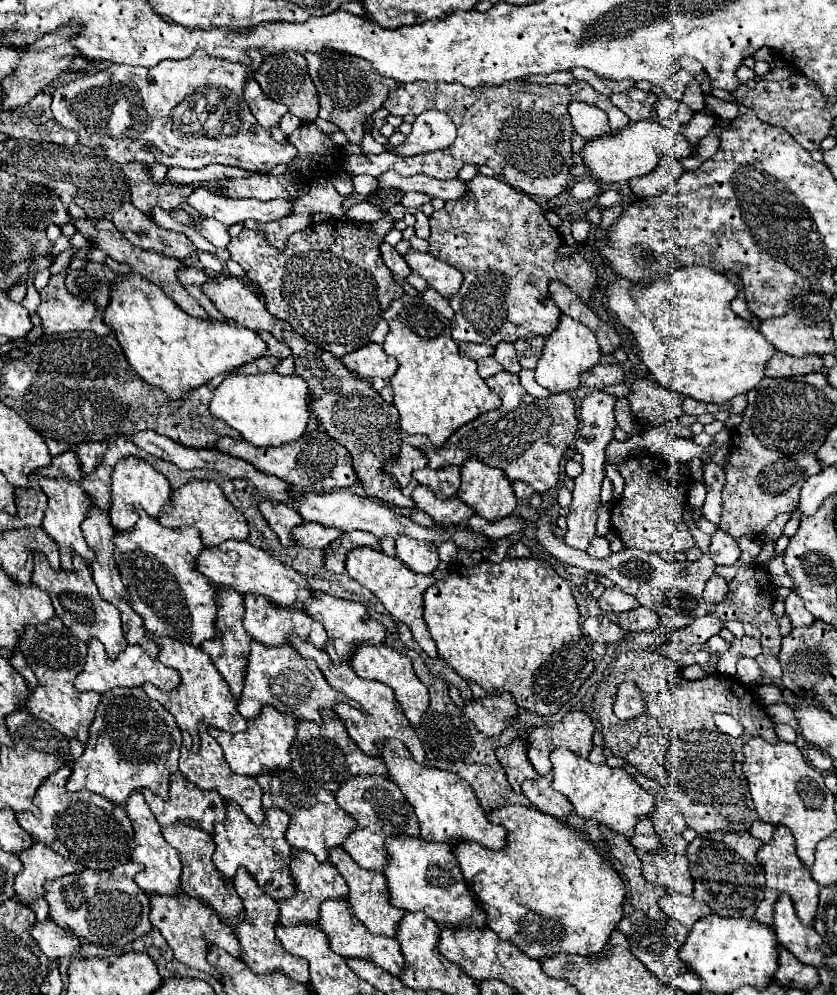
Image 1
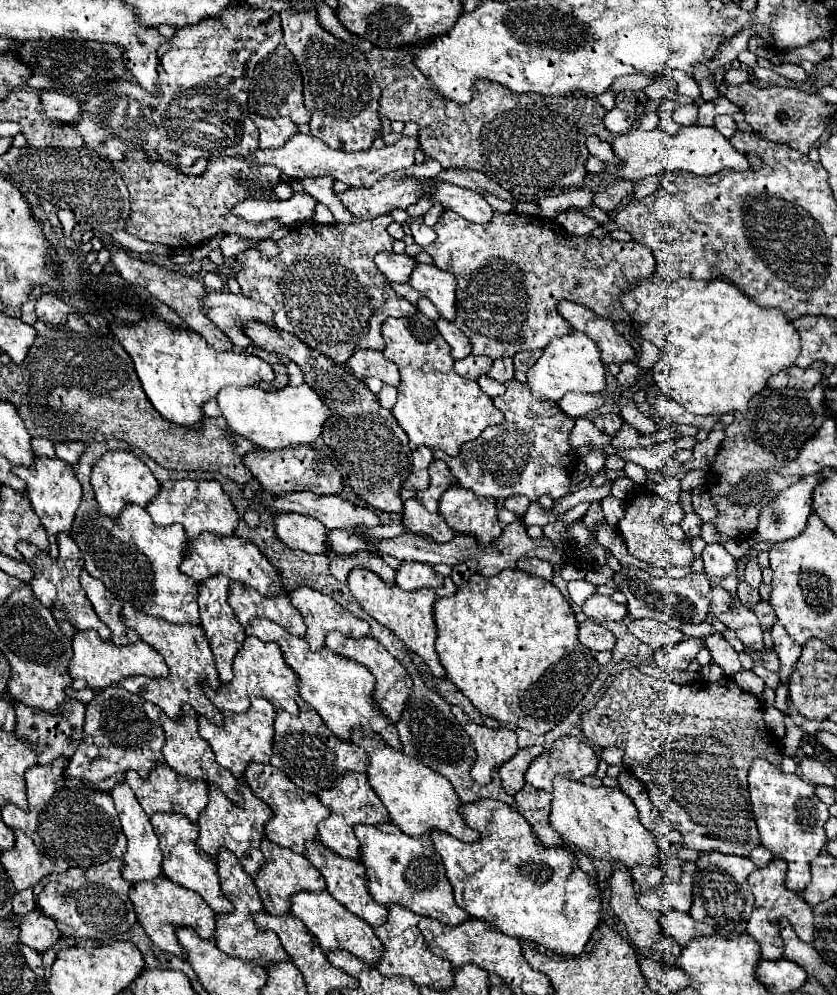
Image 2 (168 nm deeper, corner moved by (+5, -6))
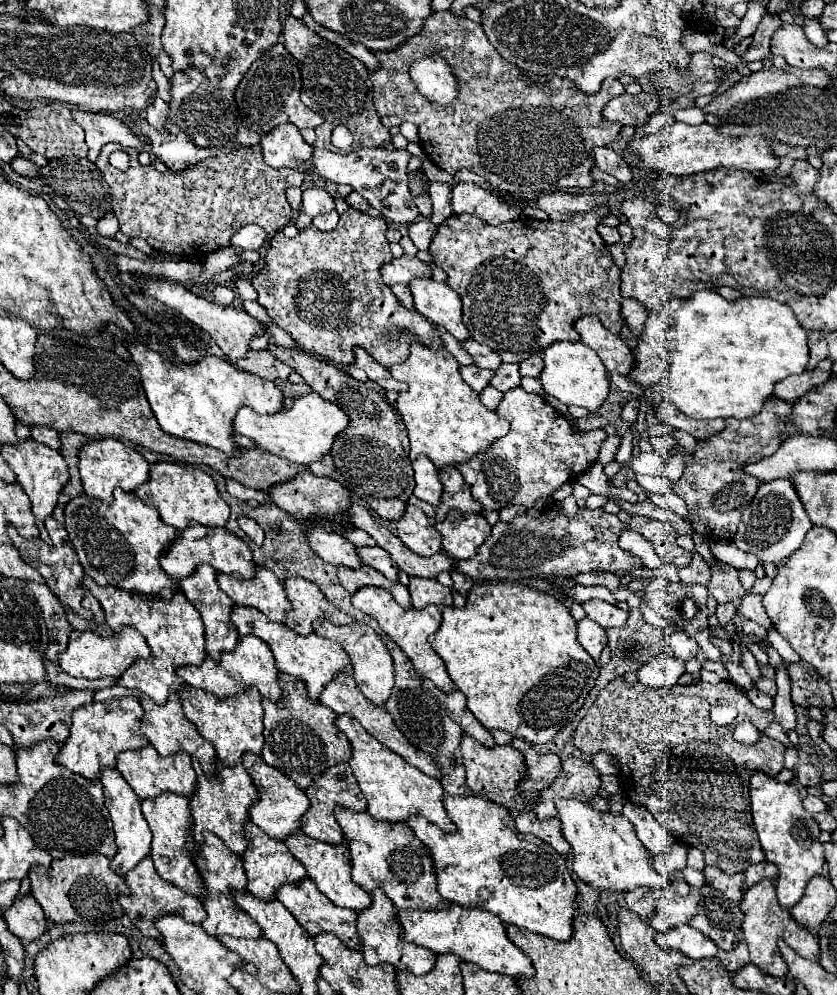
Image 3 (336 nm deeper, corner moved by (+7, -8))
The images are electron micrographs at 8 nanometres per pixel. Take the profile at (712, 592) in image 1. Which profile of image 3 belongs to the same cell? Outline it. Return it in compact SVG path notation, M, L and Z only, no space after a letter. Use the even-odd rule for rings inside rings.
M729 602L729 604L717 604L717 612L715 612L715 616L717 616L717 620L719 620L721 626L725 626L727 622L731 622L733 614L735 614L735 606L733 606L731 602Z

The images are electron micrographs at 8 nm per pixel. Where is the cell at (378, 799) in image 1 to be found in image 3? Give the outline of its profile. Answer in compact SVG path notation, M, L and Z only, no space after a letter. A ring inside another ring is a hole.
M337 764L333 768L329 768L317 782L313 782L307 790L305 790L307 798L311 800L311 808L303 818L303 826L301 830L315 840L321 842L329 842L329 844L343 844L345 836L341 832L341 826L335 820L335 808L343 806L343 808L351 808L355 812L365 812L367 804L365 804L365 796L361 796L359 784L349 768L349 764Z

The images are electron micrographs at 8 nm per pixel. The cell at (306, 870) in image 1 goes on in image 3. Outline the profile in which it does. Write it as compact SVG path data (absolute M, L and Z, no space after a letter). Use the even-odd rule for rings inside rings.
M245 824L245 836L247 836L247 850L243 852L243 864L245 864L245 874L247 874L247 890L259 898L259 900L273 900L275 898L275 892L279 886L283 886L285 882L289 884L295 884L295 882L301 882L307 878L307 872L305 868L301 866L301 862L297 858L293 858L293 854L289 852L289 848L279 842L279 840L273 840L269 838L261 828L257 828L255 824Z

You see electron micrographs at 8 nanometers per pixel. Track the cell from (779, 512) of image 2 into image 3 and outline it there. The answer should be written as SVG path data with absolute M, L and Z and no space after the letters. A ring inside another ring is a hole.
M779 478L773 482L763 482L759 486L749 508L743 510L739 530L733 538L733 542L739 550L759 556L759 560L763 564L765 562L781 564L781 562L785 562L785 558L791 552L795 552L803 544L805 534L811 530L811 526L813 524L811 524L805 508L801 506L801 498L797 496L793 482L789 478Z

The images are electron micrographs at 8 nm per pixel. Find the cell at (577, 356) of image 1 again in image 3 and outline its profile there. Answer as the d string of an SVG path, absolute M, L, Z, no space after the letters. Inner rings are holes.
M553 342L549 348L543 350L543 372L539 376L543 384L543 392L555 396L563 404L583 406L595 412L609 392L609 378L603 362L599 360L597 352L583 342Z

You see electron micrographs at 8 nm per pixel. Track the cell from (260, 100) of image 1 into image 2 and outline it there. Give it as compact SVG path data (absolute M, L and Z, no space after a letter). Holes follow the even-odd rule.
M251 114L251 120L255 122L255 126L259 128L259 148L265 150L265 148L279 148L283 146L295 132L297 132L297 126L293 124L291 118L263 118L263 116L257 116L257 114Z

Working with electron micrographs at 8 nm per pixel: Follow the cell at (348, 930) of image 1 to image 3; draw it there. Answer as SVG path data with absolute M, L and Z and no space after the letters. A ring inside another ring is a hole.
M305 878L299 884L283 884L277 890L277 900L297 918L297 922L307 930L309 936L319 936L319 934L333 934L339 940L343 940L343 944L347 944L353 950L361 950L361 940L357 936L357 914L349 908L337 908L325 894L321 894L317 890L317 886L313 884L313 880Z

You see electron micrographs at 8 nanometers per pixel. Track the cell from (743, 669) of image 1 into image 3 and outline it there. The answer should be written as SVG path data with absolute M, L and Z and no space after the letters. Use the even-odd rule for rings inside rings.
M755 686L747 692L747 696L749 696L749 700L751 700L755 706L759 706L759 708L765 708L765 710L771 710L771 708L773 708L773 698L771 698L769 694L761 692L761 690L755 688Z

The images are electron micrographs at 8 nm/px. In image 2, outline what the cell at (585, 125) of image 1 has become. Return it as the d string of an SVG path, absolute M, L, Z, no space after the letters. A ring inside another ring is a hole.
M591 136L591 138L587 138L587 148L589 148L589 152L591 152L591 156L595 156L595 158L599 158L601 162L609 162L609 164L617 164L619 166L619 158L613 154L613 150L611 150L611 144L609 142L603 142L603 140L599 140L597 136Z

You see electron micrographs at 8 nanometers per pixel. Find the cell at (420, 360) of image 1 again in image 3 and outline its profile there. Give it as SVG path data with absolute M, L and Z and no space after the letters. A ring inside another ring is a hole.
M413 338L409 358L403 364L391 366L389 372L395 380L409 386L407 392L399 394L395 408L409 432L411 460L415 460L417 454L425 454L437 468L455 466L483 452L493 440L509 432L509 422L481 404L479 394L461 378L459 364L447 350L431 350Z

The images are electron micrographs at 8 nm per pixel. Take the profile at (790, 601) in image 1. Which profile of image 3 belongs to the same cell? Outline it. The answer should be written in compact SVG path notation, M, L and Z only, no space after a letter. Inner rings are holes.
M783 662L781 666L775 668L777 670L777 696L775 696L775 706L773 706L773 714L775 720L783 726L783 730L791 730L795 728L795 710L793 710L793 702L789 696L789 674L787 674L787 662Z

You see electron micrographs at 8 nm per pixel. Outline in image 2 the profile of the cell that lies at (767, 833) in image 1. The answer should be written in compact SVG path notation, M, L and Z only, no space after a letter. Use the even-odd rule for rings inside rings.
M757 846L757 848L751 852L751 856L749 856L749 858L755 862L755 866L757 866L757 868L765 868L765 866L767 866L767 862L771 862L773 854L771 854L765 846Z

